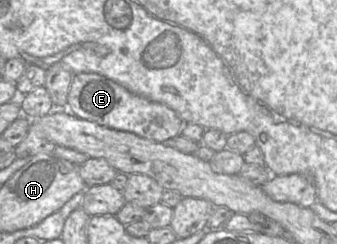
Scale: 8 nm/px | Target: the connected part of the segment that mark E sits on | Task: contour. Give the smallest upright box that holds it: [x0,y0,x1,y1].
[67,72,185,142]

